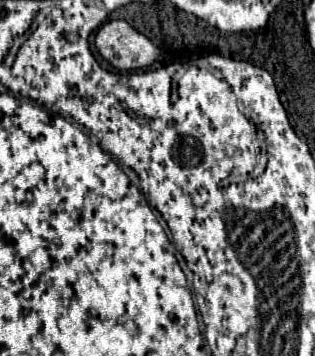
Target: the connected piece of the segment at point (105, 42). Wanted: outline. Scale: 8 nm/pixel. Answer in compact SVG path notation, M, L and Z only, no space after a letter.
M123 20L103 24L97 32L95 46L99 54L119 70L145 68L159 56L159 50L153 46L153 42Z

